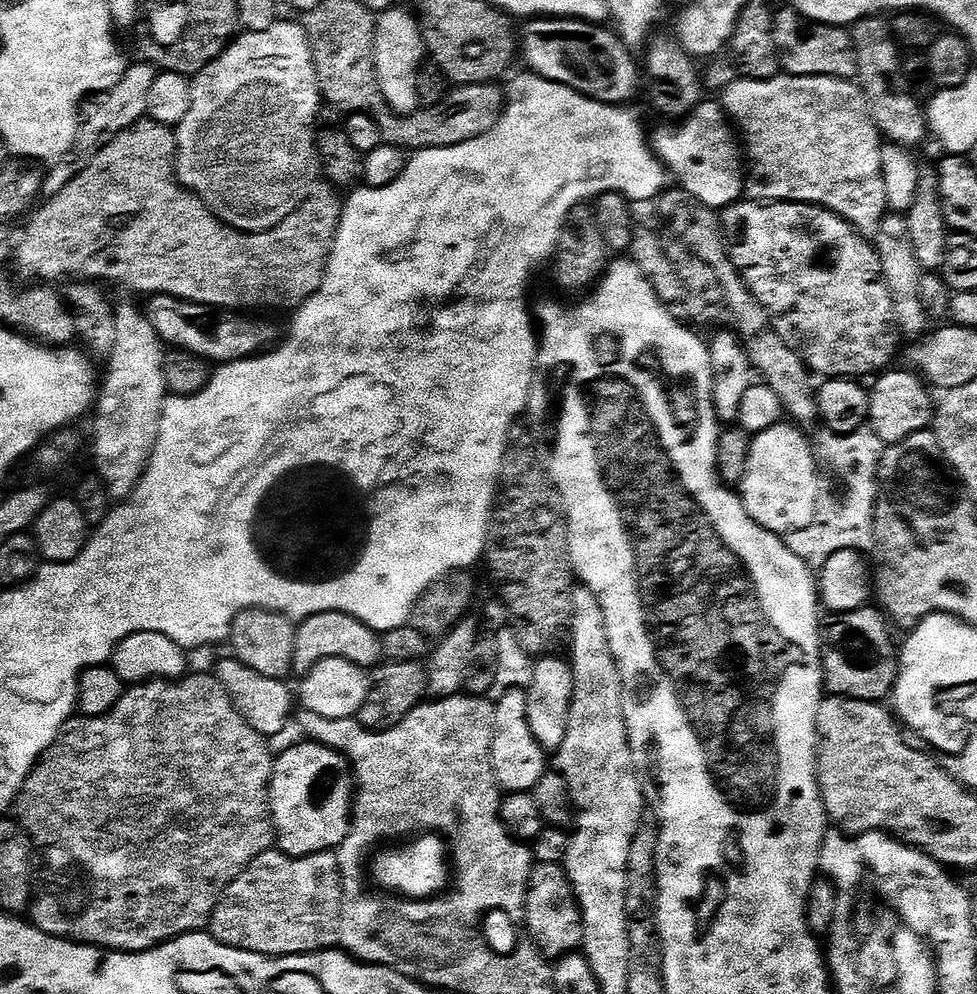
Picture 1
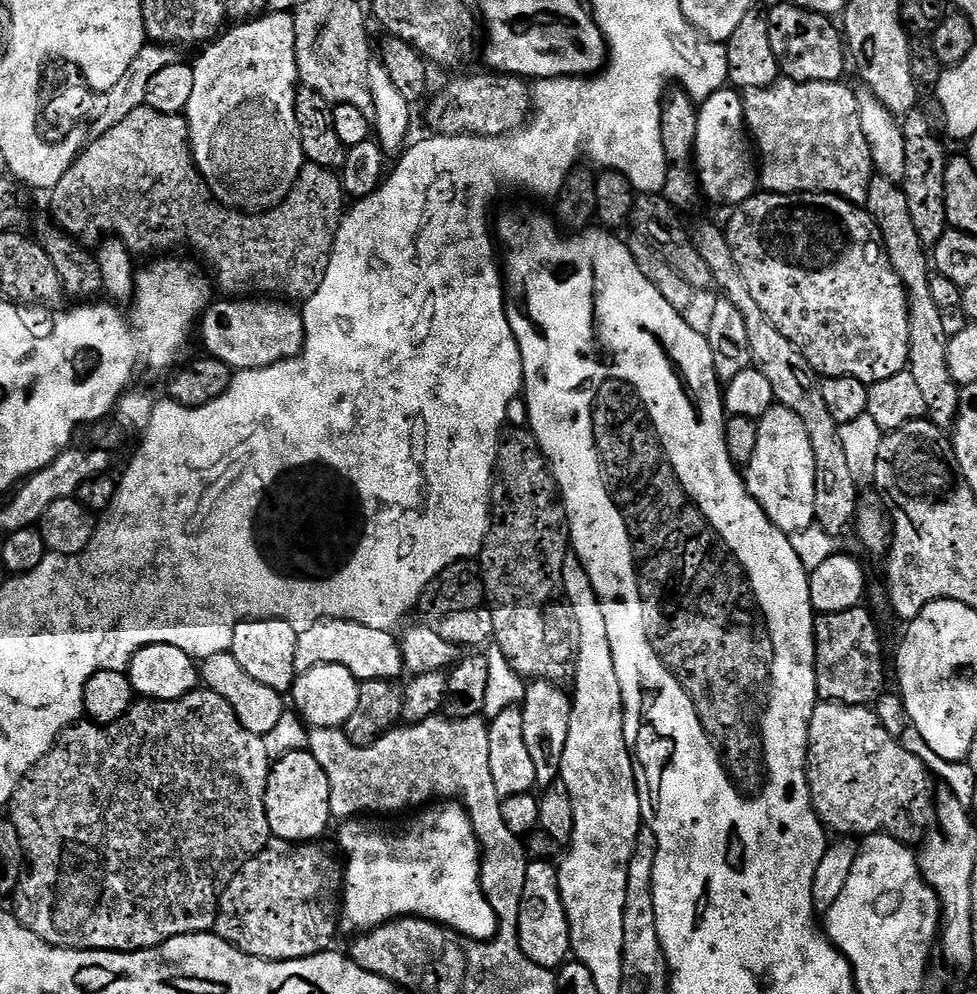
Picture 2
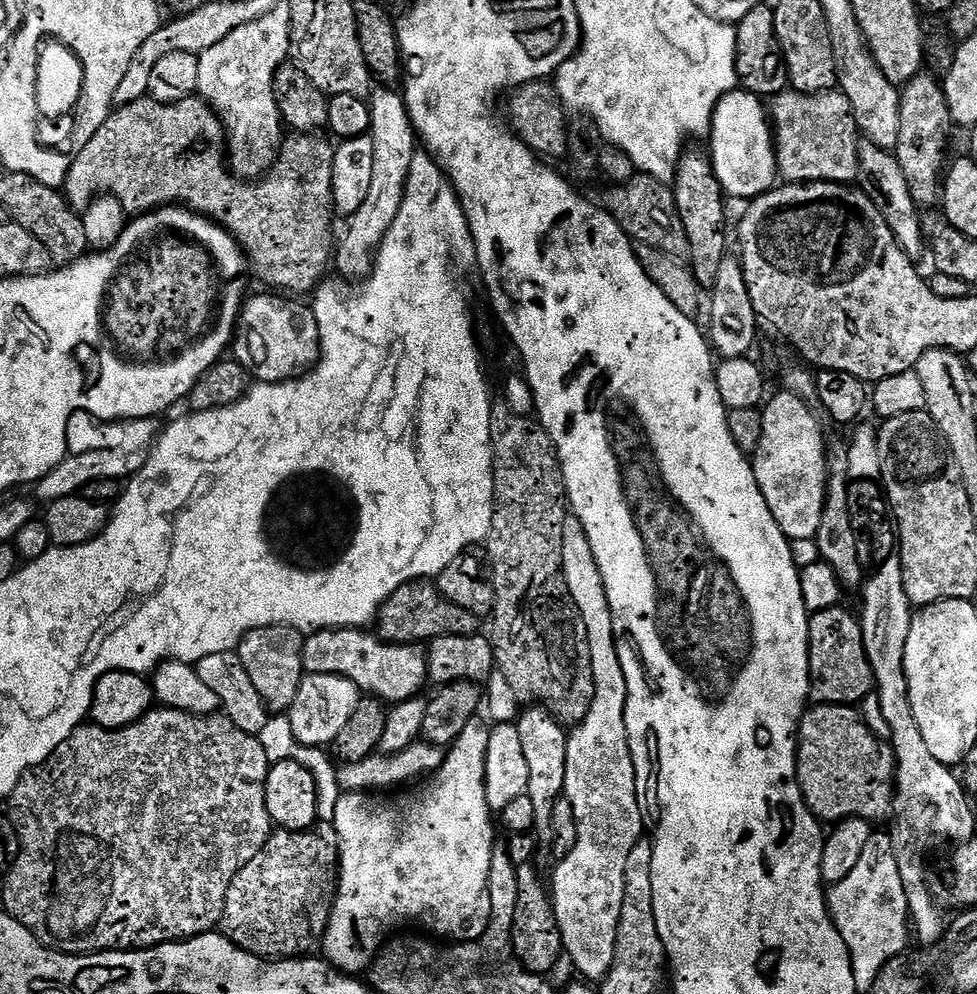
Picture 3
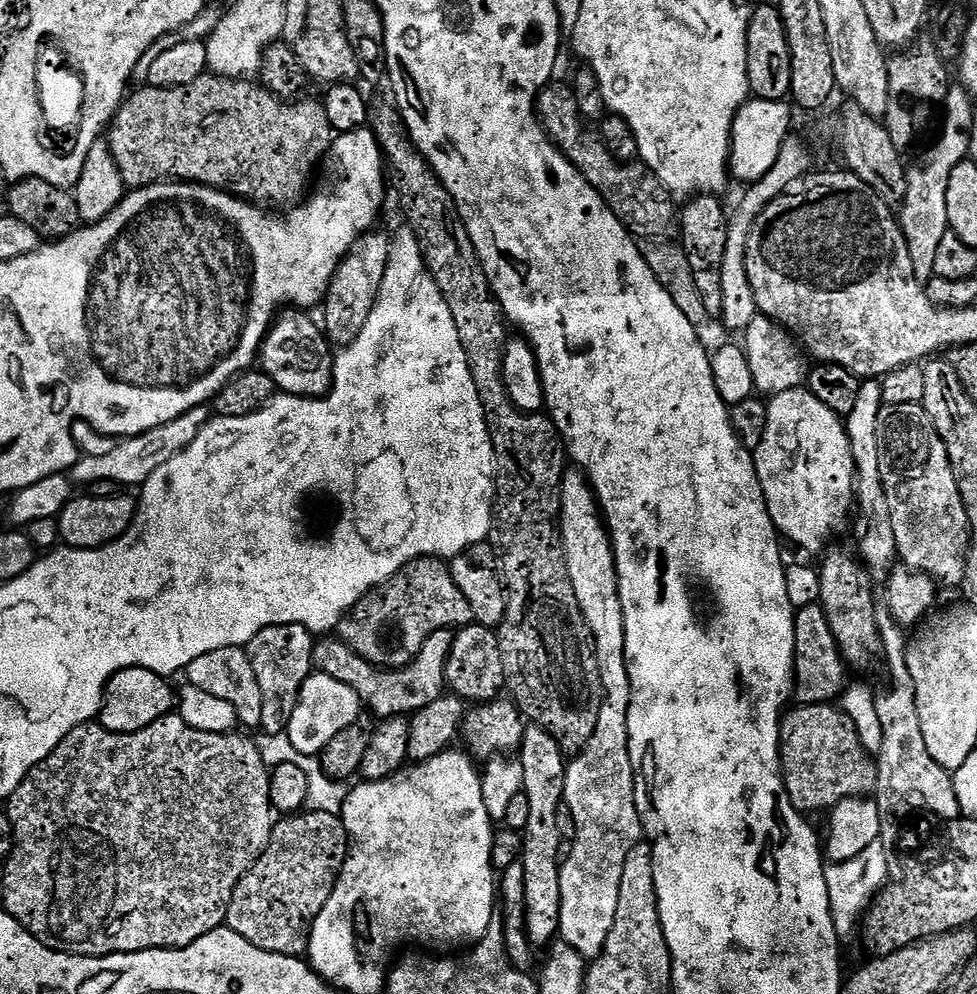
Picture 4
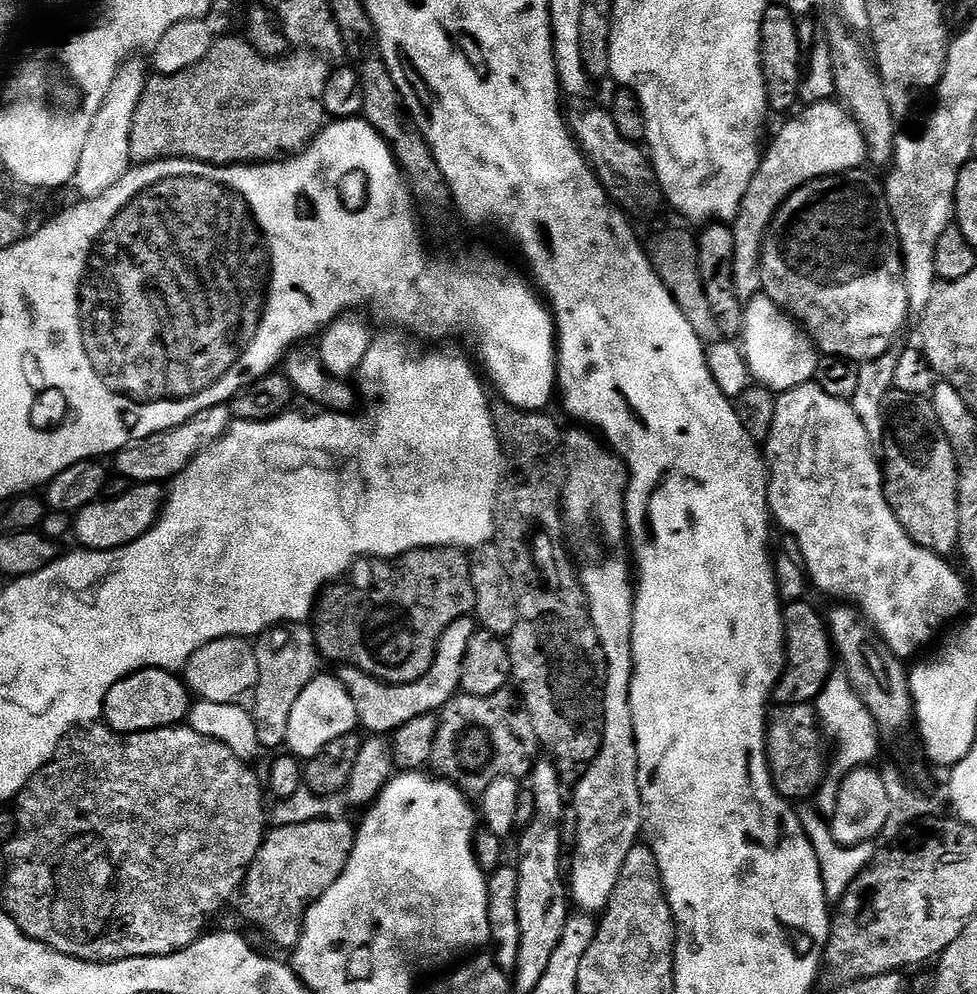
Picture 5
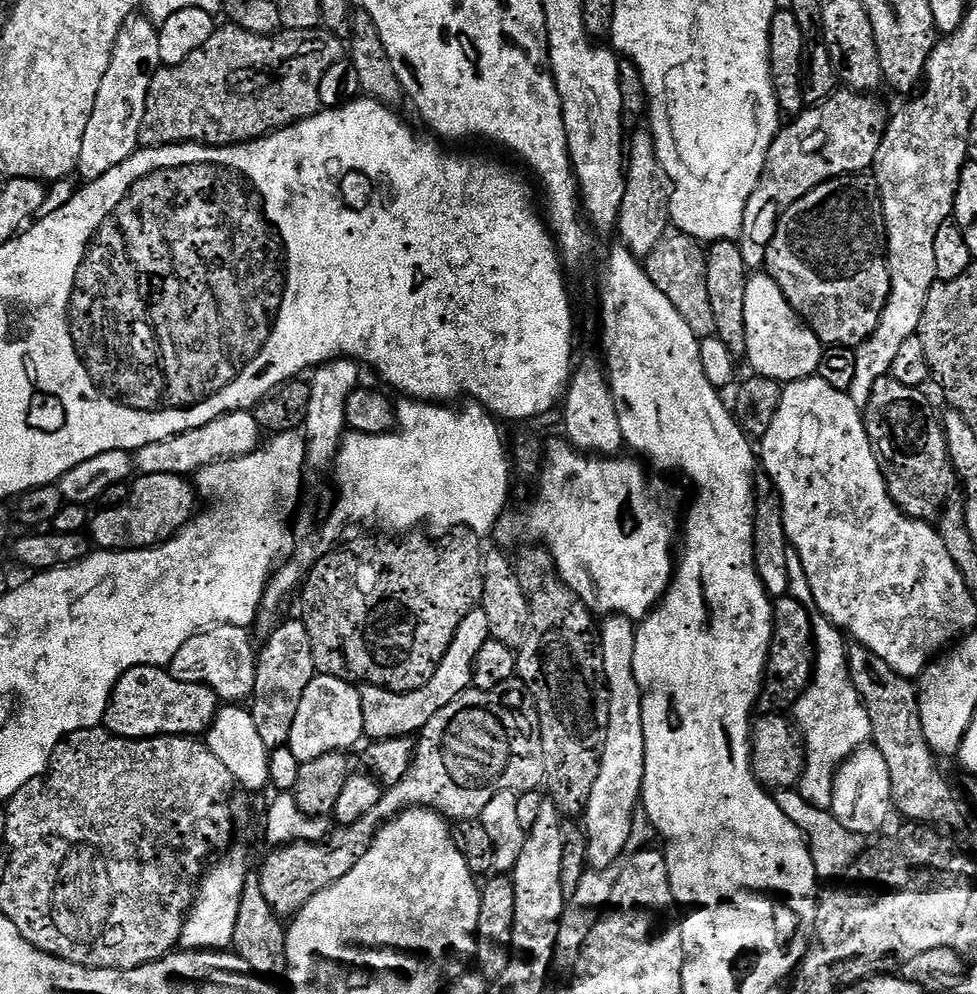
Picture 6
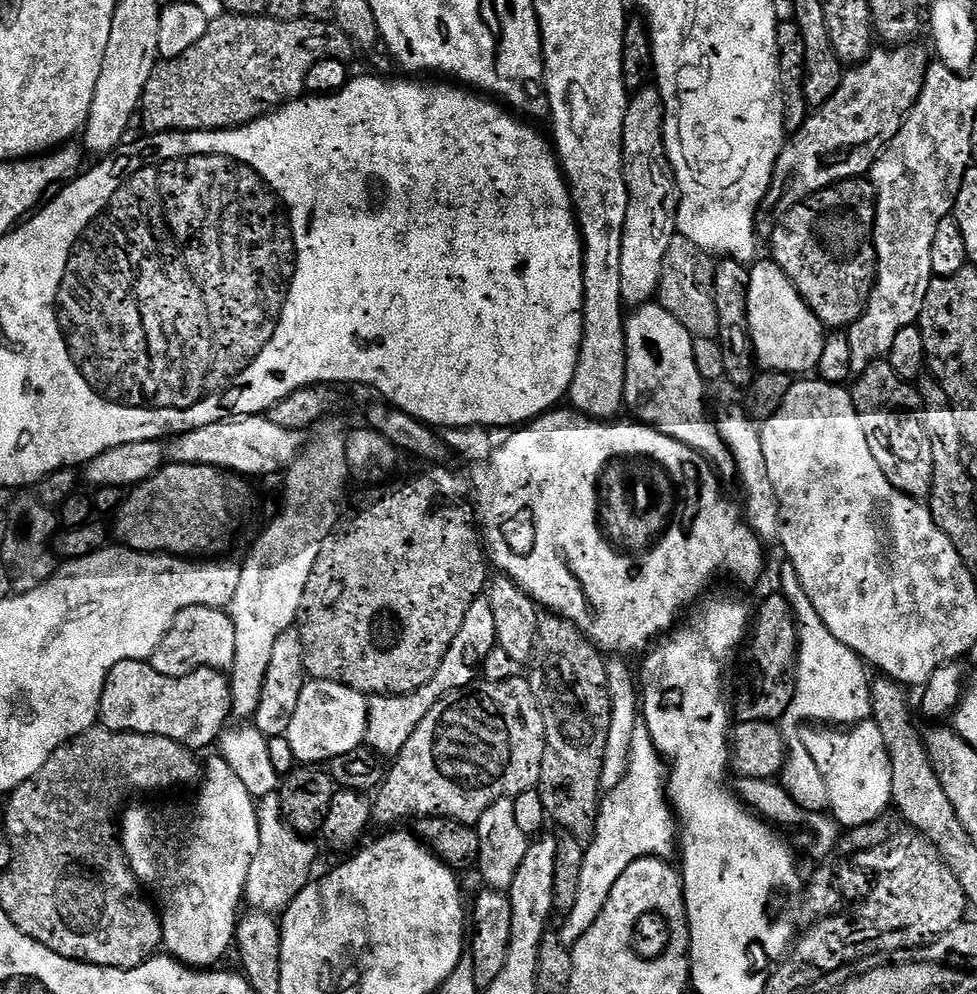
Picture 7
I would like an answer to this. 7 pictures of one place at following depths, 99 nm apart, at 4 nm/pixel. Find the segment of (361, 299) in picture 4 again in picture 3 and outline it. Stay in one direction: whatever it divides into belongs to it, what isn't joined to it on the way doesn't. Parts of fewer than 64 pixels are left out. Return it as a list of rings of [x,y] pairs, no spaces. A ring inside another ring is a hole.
[[[388,86],[373,87],[370,92],[368,109],[370,110],[370,171],[366,198],[362,202],[362,206],[358,206],[358,210],[347,217],[348,229],[345,230],[341,240],[339,237],[334,248],[334,268],[337,268],[344,276],[353,276],[356,282],[363,281],[372,272],[376,251],[380,249],[380,243],[390,230],[404,201],[404,187],[408,184],[410,162],[414,162],[414,158],[418,155],[416,129],[412,126],[408,108],[404,105],[403,95],[399,91]]]

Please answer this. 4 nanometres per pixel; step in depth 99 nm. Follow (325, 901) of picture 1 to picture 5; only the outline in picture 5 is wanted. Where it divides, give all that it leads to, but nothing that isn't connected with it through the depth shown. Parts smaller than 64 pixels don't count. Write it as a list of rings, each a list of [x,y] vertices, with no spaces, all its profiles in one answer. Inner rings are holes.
[[[317,818],[310,822],[298,822],[290,826],[276,826],[265,835],[262,846],[258,850],[255,862],[250,866],[248,877],[244,879],[242,891],[239,893],[240,912],[252,924],[257,924],[280,948],[295,949],[304,929],[304,913],[311,904],[346,870],[346,862],[354,850],[356,828],[348,818]]]

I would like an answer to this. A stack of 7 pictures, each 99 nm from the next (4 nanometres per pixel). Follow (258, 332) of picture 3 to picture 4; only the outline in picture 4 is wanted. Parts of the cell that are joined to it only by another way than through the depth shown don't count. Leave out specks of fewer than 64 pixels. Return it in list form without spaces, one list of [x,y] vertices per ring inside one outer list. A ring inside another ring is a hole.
[[[284,310],[272,321],[268,333],[264,335],[264,343],[260,345],[258,364],[265,374],[275,382],[281,393],[290,396],[318,397],[332,388],[332,361],[334,348],[330,343],[323,327],[311,320],[309,313],[304,310]]]

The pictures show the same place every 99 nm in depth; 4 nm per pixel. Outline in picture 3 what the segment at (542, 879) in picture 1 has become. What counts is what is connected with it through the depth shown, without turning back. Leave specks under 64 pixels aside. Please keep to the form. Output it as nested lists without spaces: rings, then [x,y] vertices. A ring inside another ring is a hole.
[[[535,863],[517,867],[518,906],[514,909],[514,930],[512,931],[512,949],[527,972],[547,977],[548,971],[565,955],[562,934],[558,930],[556,915],[552,909],[552,898],[547,883],[540,881],[540,872]]]

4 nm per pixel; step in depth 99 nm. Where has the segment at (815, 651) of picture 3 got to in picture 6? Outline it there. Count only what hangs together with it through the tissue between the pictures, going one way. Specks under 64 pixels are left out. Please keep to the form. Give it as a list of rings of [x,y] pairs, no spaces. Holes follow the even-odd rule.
[[[792,595],[779,597],[772,610],[772,641],[768,647],[768,670],[758,701],[759,711],[776,714],[791,709],[812,679],[813,661],[812,612]]]

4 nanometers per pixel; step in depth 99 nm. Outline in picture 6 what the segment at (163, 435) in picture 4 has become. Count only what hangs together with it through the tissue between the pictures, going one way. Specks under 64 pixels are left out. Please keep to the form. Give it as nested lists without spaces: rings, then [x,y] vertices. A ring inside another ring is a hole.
[[[251,411],[227,412],[214,418],[214,422],[206,422],[206,426],[198,426],[194,430],[186,430],[162,442],[150,442],[150,446],[136,449],[134,468],[141,476],[174,474],[188,478],[199,473],[200,469],[205,468],[206,465],[219,460],[249,456],[250,453],[257,451],[261,443],[260,436],[262,437],[261,429],[256,427],[256,418]]]

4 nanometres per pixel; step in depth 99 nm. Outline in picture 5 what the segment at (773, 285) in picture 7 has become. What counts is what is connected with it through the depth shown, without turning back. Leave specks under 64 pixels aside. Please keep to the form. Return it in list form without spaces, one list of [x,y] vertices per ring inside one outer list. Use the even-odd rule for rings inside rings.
[[[762,292],[745,303],[740,344],[744,357],[747,358],[748,369],[751,370],[753,381],[777,394],[811,383],[815,379],[821,357],[816,346],[806,334],[801,334],[799,325]]]

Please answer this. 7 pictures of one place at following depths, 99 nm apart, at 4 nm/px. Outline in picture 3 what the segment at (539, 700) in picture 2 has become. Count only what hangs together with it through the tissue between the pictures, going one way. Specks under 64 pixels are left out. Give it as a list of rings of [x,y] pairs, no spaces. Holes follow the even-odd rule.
[[[539,706],[529,707],[519,713],[515,721],[518,738],[522,738],[522,751],[526,754],[526,766],[530,770],[530,782],[527,795],[534,805],[534,829],[541,841],[548,842],[552,839],[550,818],[554,814],[554,802],[564,795],[566,782],[566,750],[568,749],[569,733],[565,725],[556,719],[545,708]]]

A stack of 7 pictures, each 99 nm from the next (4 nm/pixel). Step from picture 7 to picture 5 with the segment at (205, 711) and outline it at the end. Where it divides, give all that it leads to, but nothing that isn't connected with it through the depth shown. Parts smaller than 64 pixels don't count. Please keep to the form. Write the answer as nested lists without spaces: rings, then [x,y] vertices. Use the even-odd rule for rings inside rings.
[[[144,668],[141,672],[131,672],[126,678],[122,678],[110,690],[104,699],[103,723],[113,728],[116,732],[149,732],[159,728],[174,728],[183,725],[188,719],[188,713],[194,703],[190,695],[188,685],[179,675],[167,672],[161,668]]]

